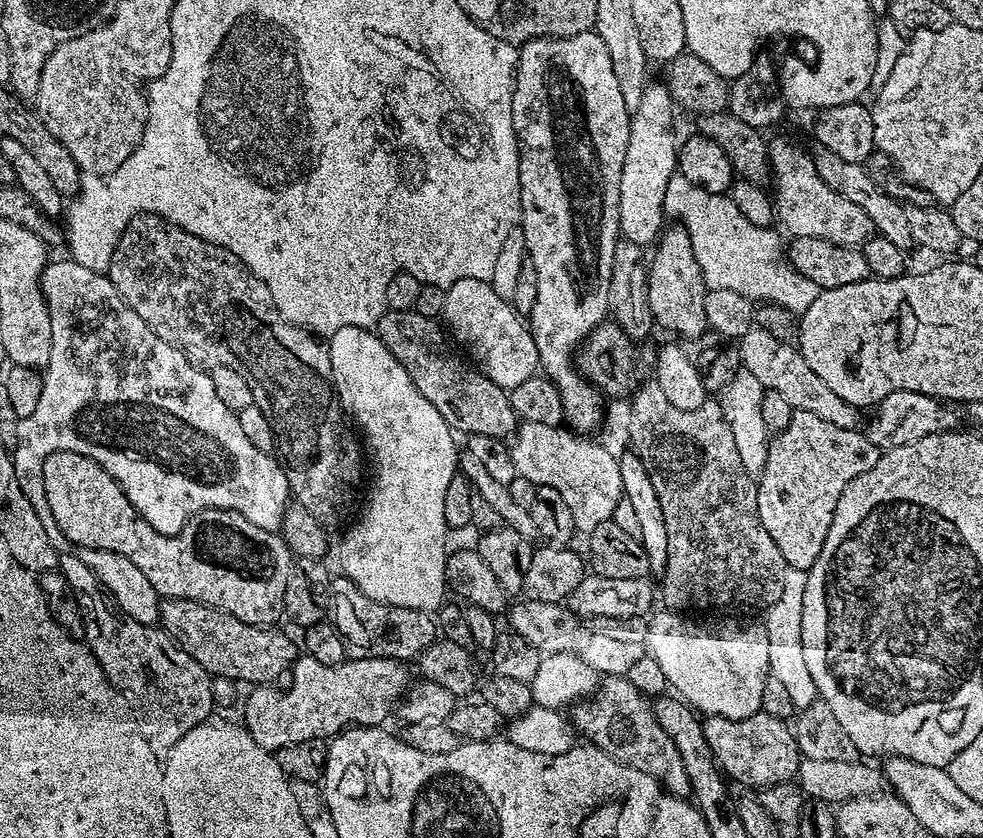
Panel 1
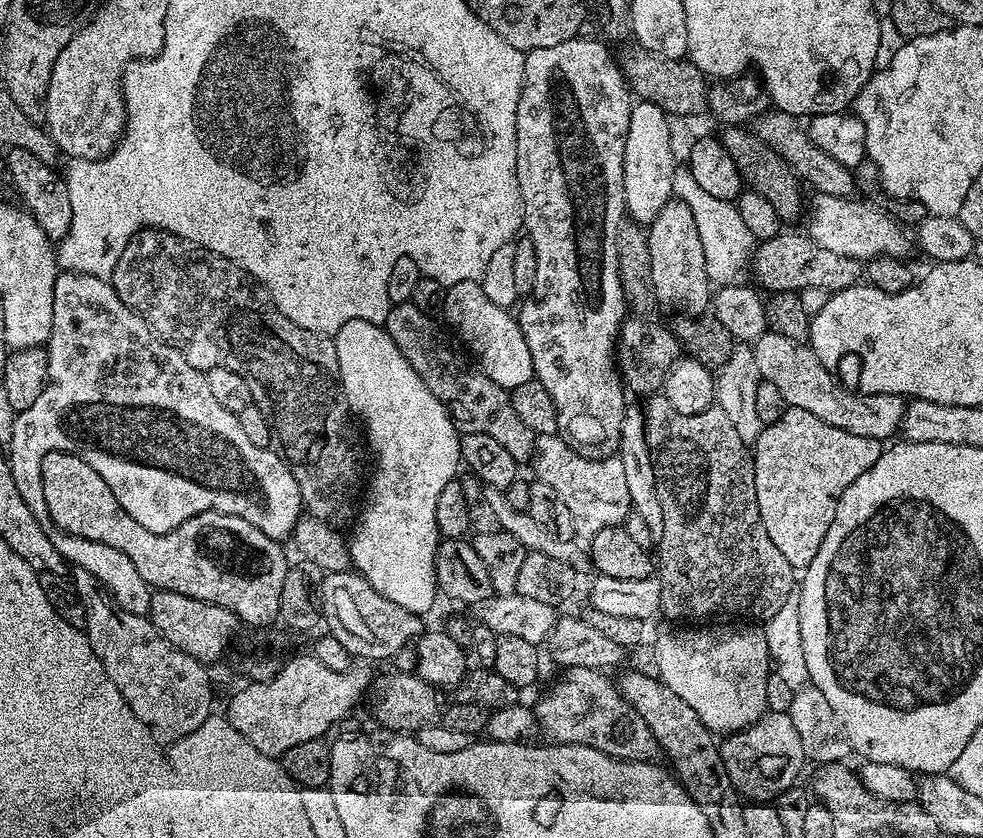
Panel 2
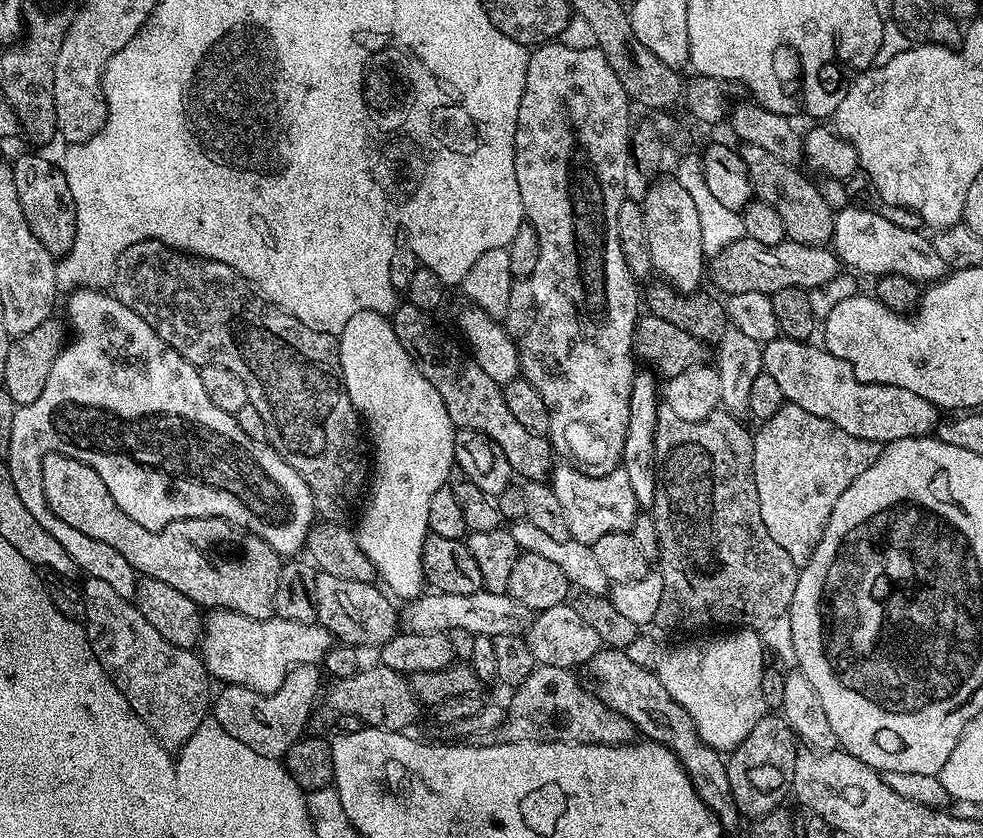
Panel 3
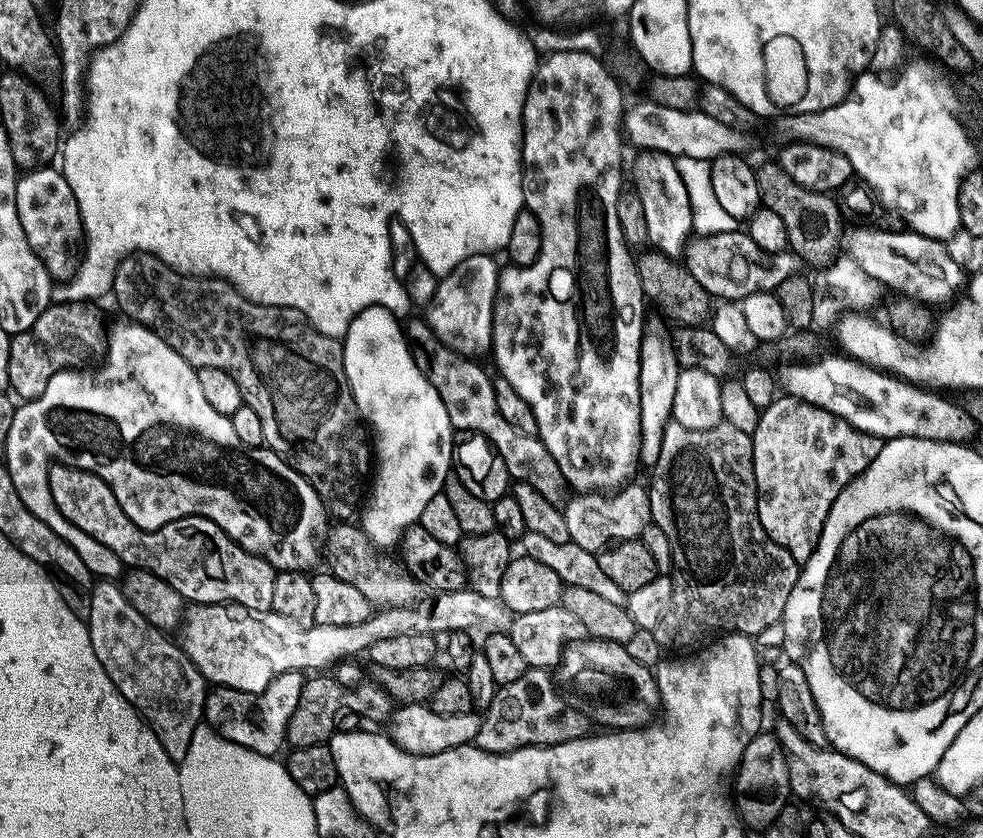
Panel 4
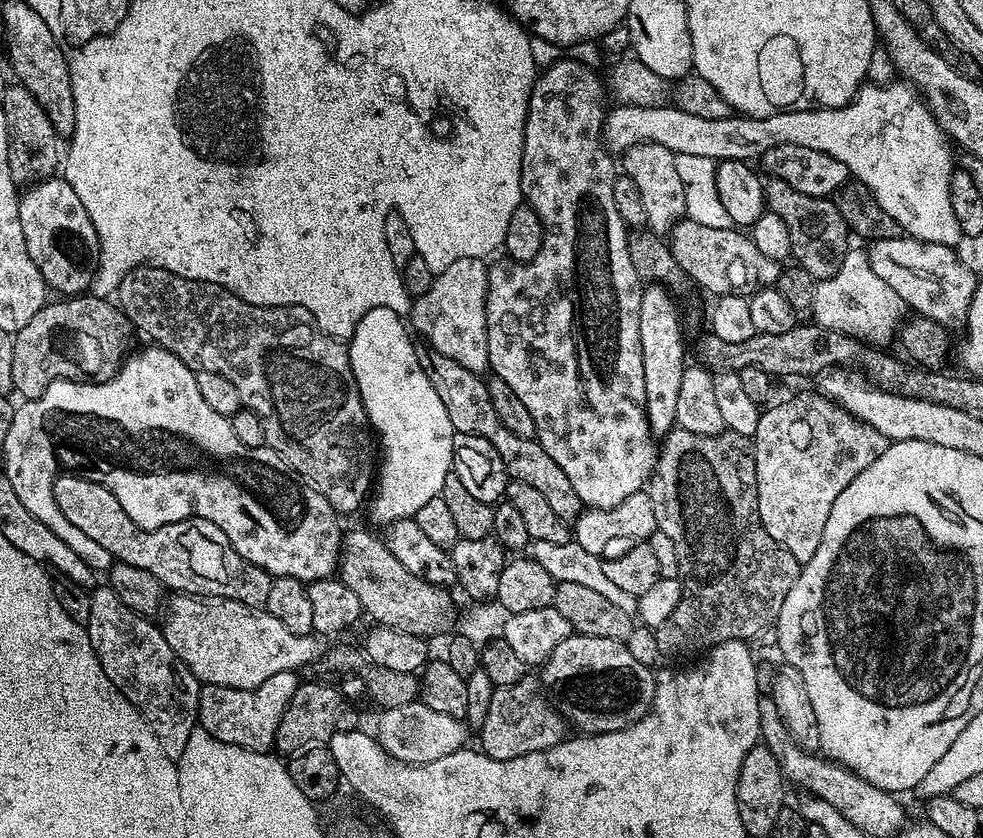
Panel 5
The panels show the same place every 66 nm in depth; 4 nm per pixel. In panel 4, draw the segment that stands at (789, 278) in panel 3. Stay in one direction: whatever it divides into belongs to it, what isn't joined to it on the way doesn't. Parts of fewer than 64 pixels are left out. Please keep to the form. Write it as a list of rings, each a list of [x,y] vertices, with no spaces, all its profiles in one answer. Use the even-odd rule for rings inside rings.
[[[744,230],[723,232],[717,236],[697,235],[687,241],[682,260],[698,286],[706,289],[708,295],[717,301],[741,302],[755,292],[775,293],[776,288],[786,282],[786,278],[797,275],[802,268],[801,261],[792,252],[785,250],[774,253],[762,250]]]

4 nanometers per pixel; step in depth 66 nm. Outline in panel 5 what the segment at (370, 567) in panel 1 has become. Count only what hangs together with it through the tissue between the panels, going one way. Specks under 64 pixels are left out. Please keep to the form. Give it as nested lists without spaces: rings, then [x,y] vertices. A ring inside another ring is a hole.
[[[389,308],[370,310],[370,314],[366,314],[362,322],[358,322],[354,334],[346,344],[350,366],[368,415],[369,425],[378,437],[379,447],[380,444],[384,447],[384,465],[381,468],[379,465],[378,487],[371,501],[373,514],[381,516],[384,522],[415,517],[416,512],[422,510],[426,502],[430,502],[430,498],[443,493],[446,478],[452,472],[454,433],[450,414],[446,414],[442,398],[438,398],[434,386],[430,386],[430,378],[422,374],[422,366],[418,366],[416,344],[408,337],[409,329],[406,324],[404,329],[404,324],[400,320],[403,320],[401,313]]]

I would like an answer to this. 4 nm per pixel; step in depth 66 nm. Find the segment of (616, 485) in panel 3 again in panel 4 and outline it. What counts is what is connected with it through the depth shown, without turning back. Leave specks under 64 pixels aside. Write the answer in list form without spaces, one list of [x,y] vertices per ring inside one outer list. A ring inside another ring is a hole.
[[[630,482],[605,496],[600,494],[573,495],[562,508],[566,526],[570,530],[571,543],[582,546],[582,550],[599,554],[621,540],[635,540],[643,537],[644,531],[652,523],[652,511],[647,487],[643,483],[641,485],[636,483]]]

